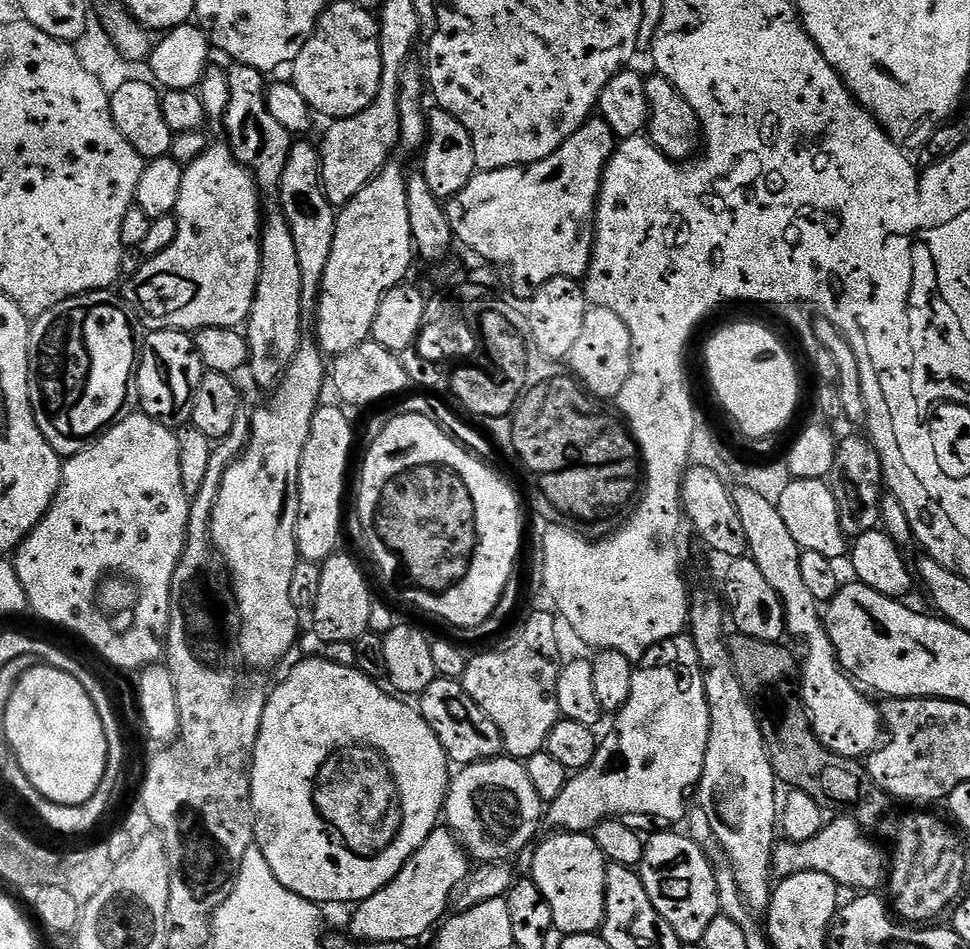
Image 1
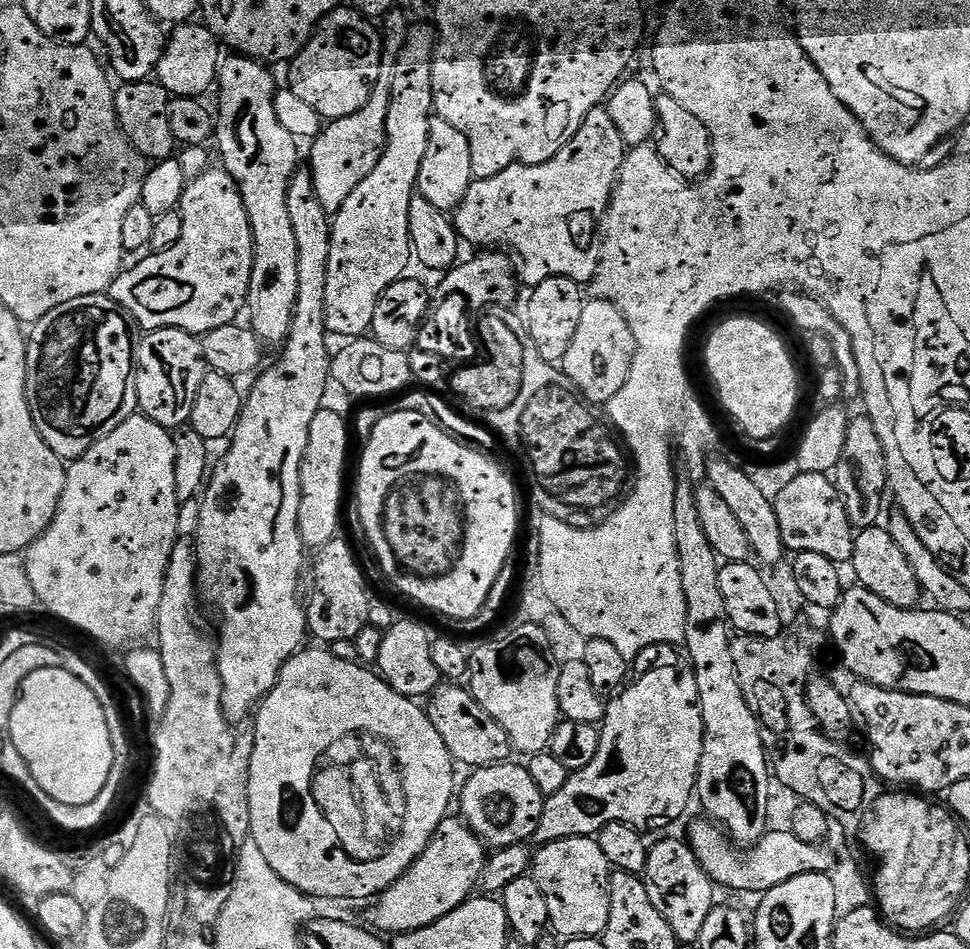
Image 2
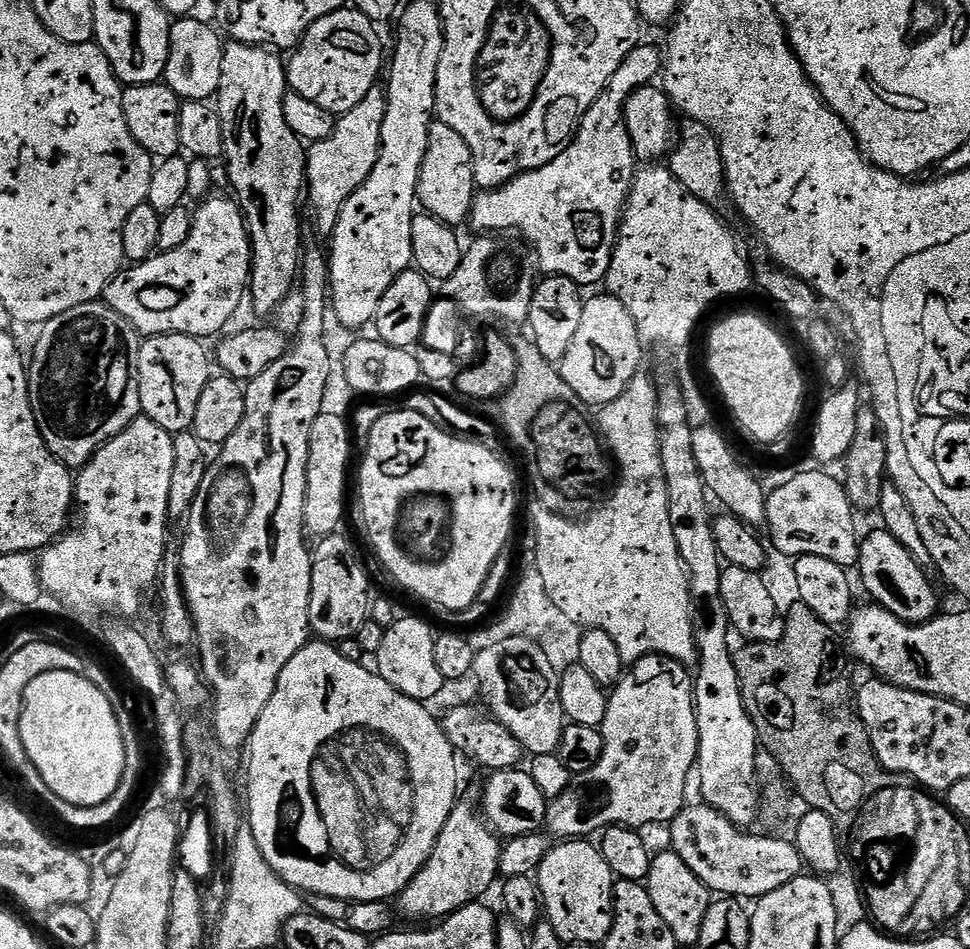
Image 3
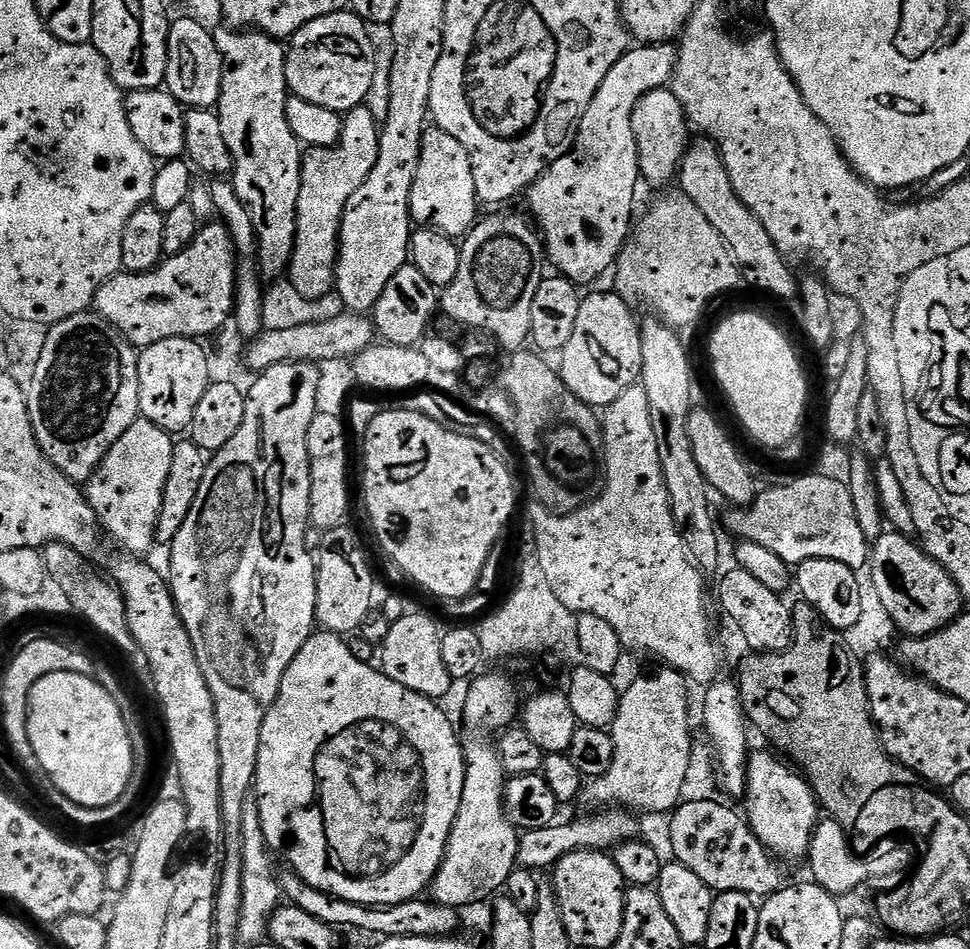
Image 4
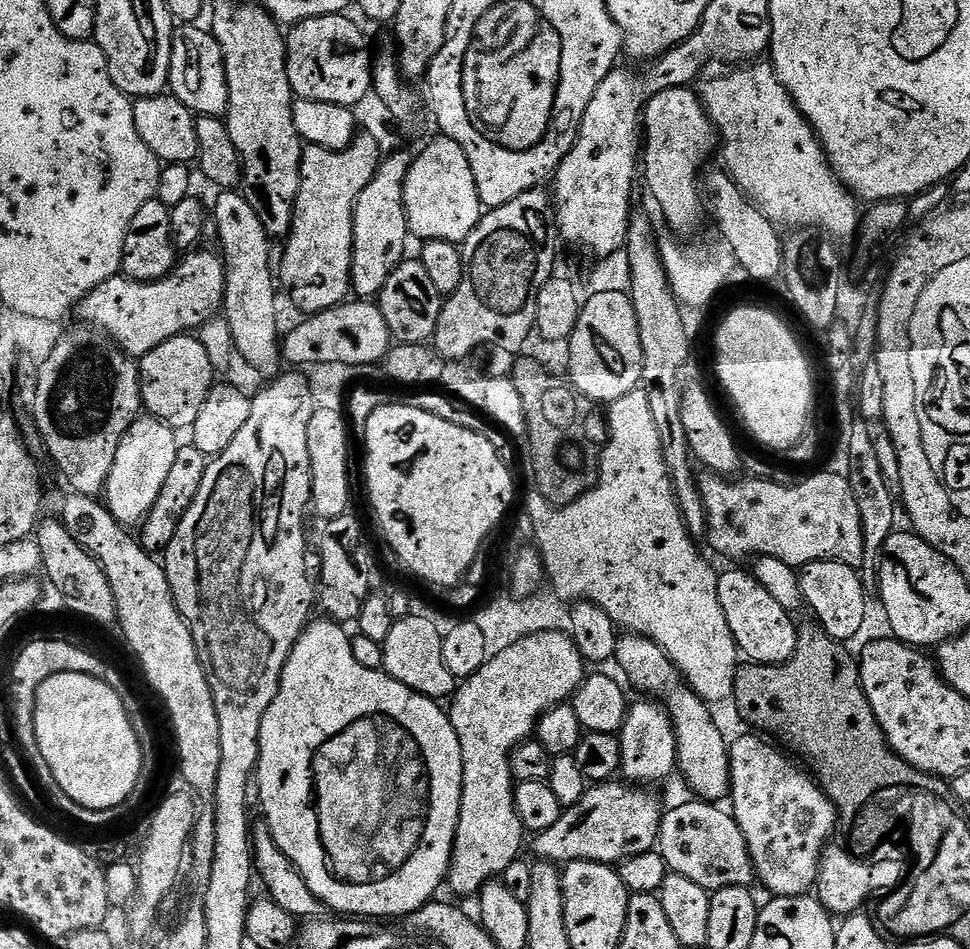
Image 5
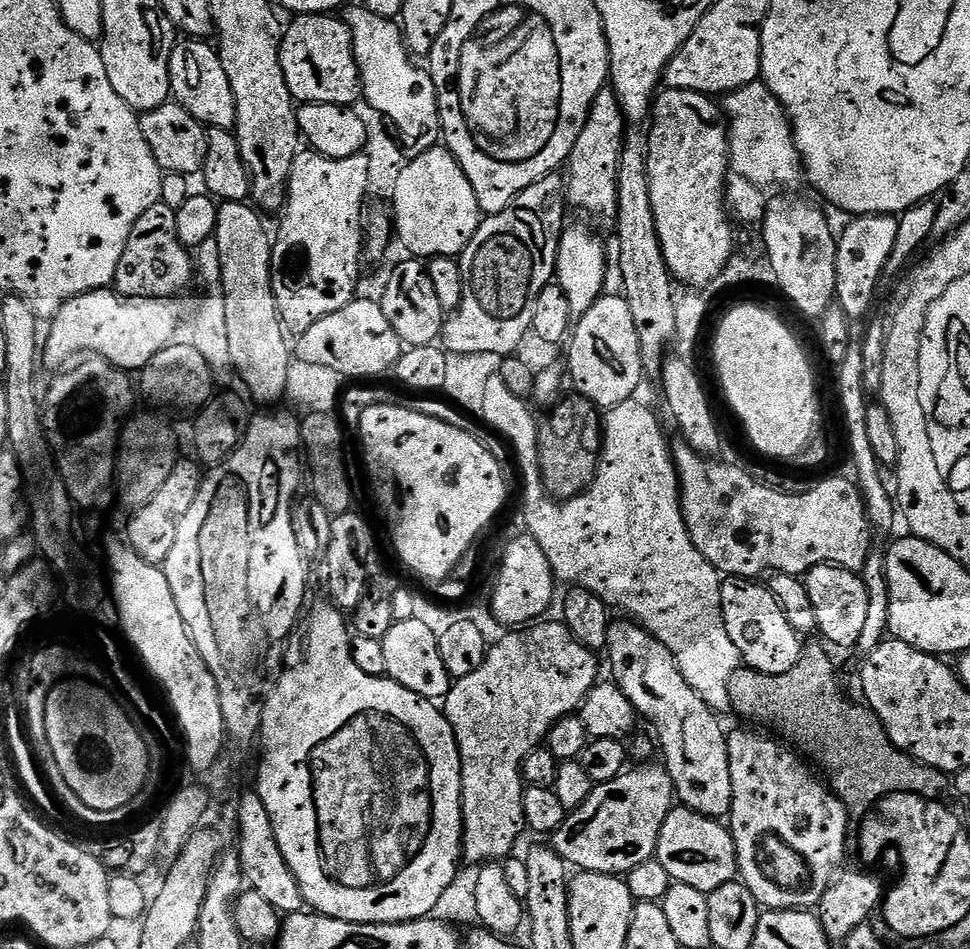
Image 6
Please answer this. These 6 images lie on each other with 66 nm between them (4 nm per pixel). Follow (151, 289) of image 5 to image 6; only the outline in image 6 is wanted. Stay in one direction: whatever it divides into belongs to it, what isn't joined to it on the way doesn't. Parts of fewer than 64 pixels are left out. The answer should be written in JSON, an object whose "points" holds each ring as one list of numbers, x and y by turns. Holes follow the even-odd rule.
{"points":[[111,287,78,294,56,311,48,341,42,344,43,363,67,365,71,356,95,354,123,372,139,373,154,354,177,339,180,302,175,296,122,296]]}

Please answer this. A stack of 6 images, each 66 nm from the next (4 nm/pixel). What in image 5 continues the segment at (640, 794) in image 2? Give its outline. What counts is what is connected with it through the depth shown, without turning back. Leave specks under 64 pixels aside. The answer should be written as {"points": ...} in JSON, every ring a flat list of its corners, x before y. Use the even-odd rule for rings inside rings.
{"points":[[654,700,646,702,636,701,629,707,627,718,620,731,620,764,621,775,631,783,652,786,656,780,666,779,677,769,677,740,676,732,672,730,672,720,668,716,668,711,661,703]]}

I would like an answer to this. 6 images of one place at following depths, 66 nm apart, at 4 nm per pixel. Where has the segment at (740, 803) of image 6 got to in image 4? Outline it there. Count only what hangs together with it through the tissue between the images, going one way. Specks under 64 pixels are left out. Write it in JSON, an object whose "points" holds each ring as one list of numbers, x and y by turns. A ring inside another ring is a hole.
{"points":[[753,751,748,758,746,819,758,842,762,842,762,846,767,852,772,853,777,861,803,861,808,855,812,834,822,819,822,809,803,775,771,751,768,752]]}

